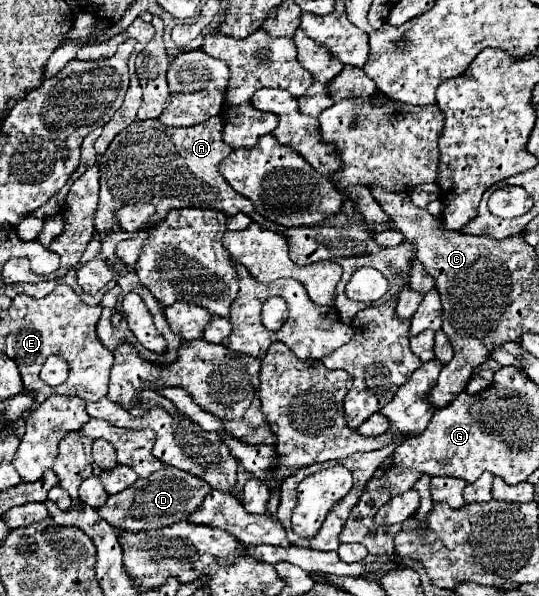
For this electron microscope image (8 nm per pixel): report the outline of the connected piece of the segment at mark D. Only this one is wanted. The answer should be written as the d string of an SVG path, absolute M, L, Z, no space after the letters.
M162 467L150 477L138 479L128 489L116 495L110 495L108 501L96 511L112 527L120 527L128 531L148 531L148 529L172 525L176 521L186 521L188 515L202 505L204 497L210 491L212 487L206 485L202 479L192 477L190 473L182 473L180 469L174 469L174 467Z

